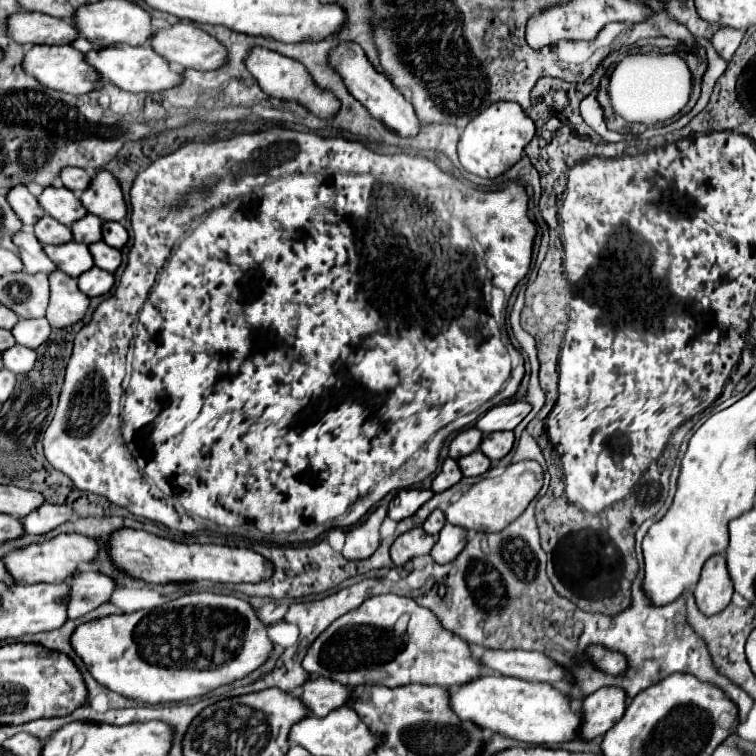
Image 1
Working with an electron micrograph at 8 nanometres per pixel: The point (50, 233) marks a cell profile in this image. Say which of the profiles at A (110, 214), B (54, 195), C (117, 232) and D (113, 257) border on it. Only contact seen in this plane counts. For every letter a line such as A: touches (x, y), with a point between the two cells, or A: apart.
A: apart
B: touches (57, 221)
C: apart
D: apart

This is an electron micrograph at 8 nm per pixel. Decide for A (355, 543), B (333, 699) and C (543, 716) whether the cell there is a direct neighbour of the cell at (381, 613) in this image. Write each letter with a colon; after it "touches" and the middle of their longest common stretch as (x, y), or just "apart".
A: apart
B: touches (332, 680)
C: touches (466, 682)

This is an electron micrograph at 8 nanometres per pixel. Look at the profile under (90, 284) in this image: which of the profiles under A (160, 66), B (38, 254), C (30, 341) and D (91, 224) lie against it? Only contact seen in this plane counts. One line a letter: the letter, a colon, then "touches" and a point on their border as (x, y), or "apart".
A: apart
B: apart
C: apart
D: apart

